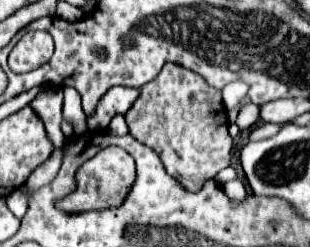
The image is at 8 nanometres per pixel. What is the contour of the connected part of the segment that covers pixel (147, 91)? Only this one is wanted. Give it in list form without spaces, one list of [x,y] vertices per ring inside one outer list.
[[[168,63],[160,71],[156,79],[152,79],[144,89],[140,89],[140,97],[128,111],[128,129],[134,139],[140,143],[152,147],[166,171],[180,183],[182,189],[186,191],[196,191],[204,185],[204,181],[214,179],[222,169],[230,165],[232,159],[232,137],[228,133],[228,119],[226,119],[226,109],[222,103],[222,95],[218,89],[210,87],[200,75],[196,75],[190,69],[184,69],[180,65]]]

